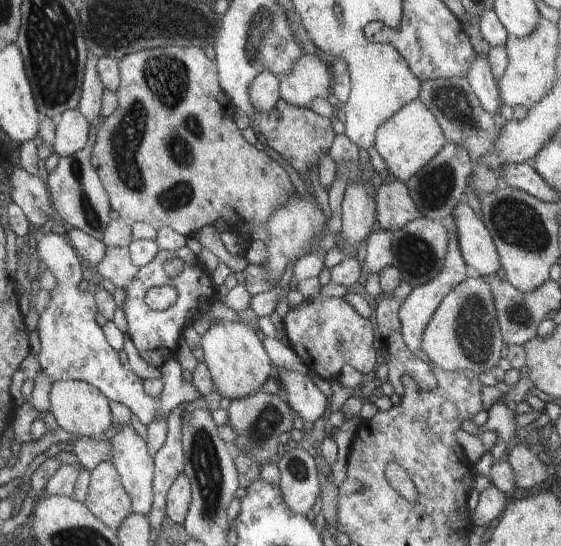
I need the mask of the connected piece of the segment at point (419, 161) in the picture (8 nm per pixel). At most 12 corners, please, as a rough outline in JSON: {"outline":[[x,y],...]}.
{"outline":[[417,98],[377,128],[374,148],[405,185],[443,149]]}

